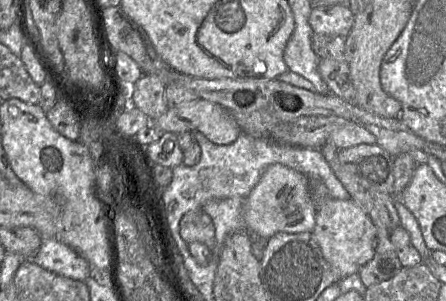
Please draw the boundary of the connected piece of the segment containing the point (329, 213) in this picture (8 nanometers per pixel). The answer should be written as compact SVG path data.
M328 199L318 207L313 234L325 260L333 271L343 279L357 273L370 261L376 248L376 227L364 210L352 199Z

